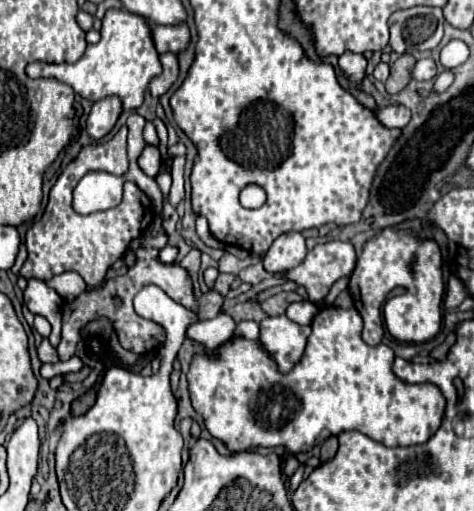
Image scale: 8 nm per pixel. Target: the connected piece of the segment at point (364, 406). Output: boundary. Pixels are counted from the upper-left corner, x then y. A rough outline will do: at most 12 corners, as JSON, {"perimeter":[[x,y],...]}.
{"perimeter":[[354,308],[312,320],[288,374],[256,340],[192,358],[192,406],[232,452],[358,430],[424,444],[446,398],[402,382]]}

